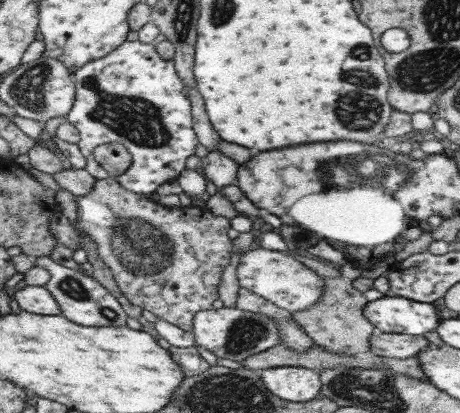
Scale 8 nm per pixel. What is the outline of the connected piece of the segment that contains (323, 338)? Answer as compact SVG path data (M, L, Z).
M346 263L338 269L340 277L325 278L324 297L310 309L296 311L293 317L297 323L304 327L316 344L328 348L334 353L346 353L346 356L355 356L368 352L370 342L368 339L377 331L372 322L364 317L363 308L367 305L362 292L350 284L360 275L360 269L354 263Z

